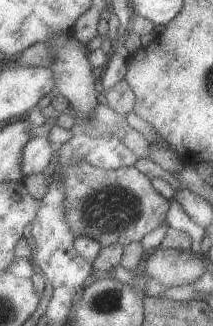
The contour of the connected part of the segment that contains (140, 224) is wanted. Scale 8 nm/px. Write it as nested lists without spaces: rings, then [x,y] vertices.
[[[79,161],[66,173],[68,186],[67,206],[68,219],[78,236],[96,238],[104,246],[121,243],[131,245],[132,242],[142,241],[148,234],[169,226],[172,200],[161,194],[154,185],[154,179],[149,178],[139,168],[121,167],[120,169],[102,169],[93,166],[90,162]]]

